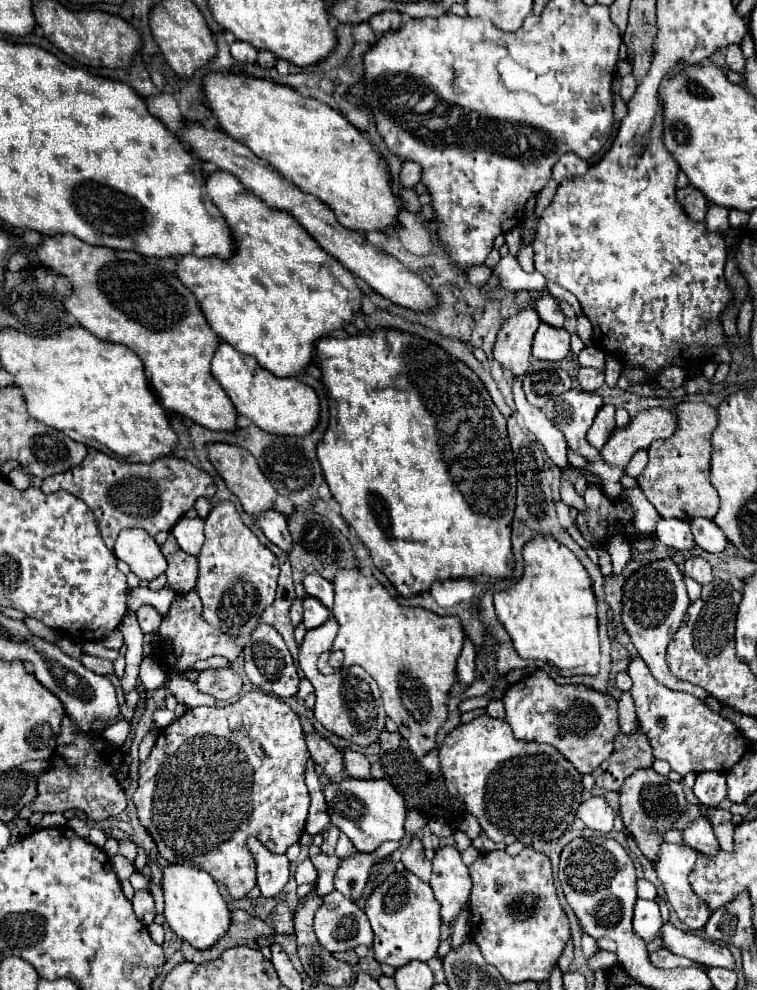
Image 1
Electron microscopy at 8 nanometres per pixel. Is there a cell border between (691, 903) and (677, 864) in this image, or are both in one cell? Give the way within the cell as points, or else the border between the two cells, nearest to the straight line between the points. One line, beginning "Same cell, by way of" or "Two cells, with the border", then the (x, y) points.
Same cell, by way of (689, 902)

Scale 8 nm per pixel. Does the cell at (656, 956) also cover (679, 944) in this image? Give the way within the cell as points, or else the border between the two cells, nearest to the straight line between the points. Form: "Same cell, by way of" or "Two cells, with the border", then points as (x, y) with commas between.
Two cells, with the border (663, 948), (675, 955), (696, 961), (703, 966)

